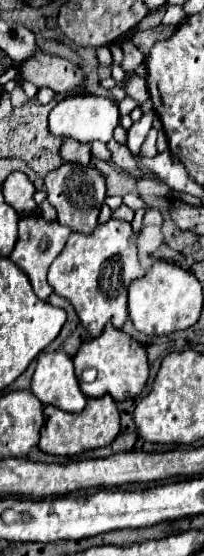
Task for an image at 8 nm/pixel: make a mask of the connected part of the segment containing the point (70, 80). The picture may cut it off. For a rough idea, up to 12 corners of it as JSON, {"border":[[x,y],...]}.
{"border":[[37,50],[17,64],[21,80],[79,92],[79,66]]}

